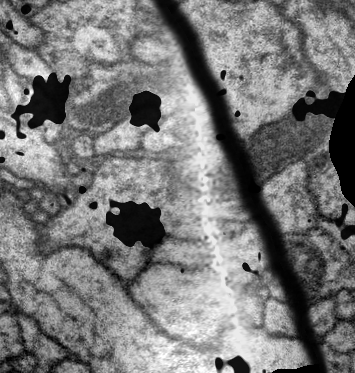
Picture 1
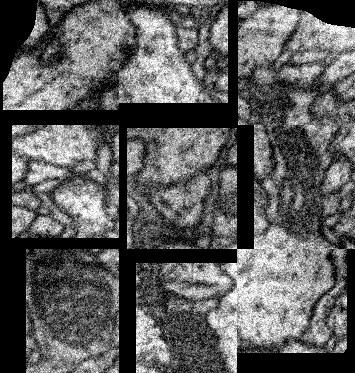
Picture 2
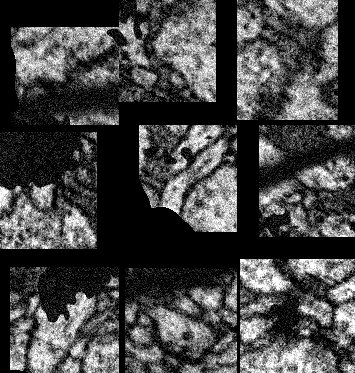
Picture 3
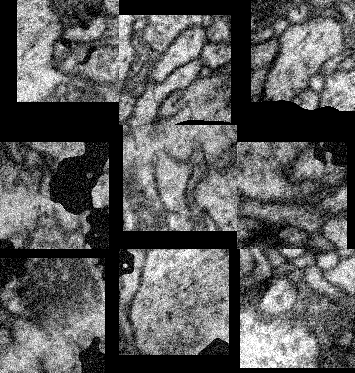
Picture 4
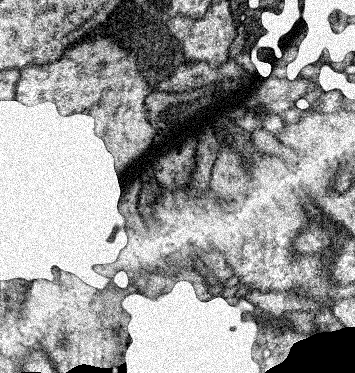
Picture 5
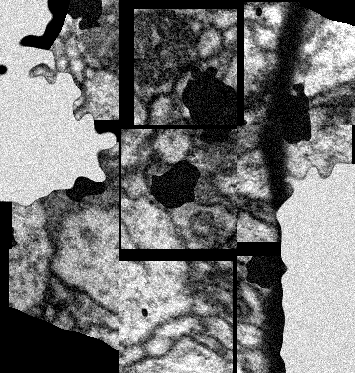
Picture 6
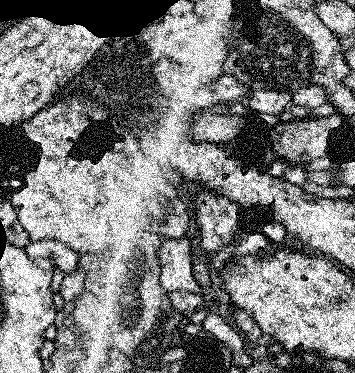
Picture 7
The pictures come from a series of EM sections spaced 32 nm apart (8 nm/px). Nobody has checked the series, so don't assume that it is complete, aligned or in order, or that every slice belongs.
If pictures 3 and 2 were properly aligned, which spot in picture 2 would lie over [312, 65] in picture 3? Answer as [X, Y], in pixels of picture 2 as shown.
[73, 84]

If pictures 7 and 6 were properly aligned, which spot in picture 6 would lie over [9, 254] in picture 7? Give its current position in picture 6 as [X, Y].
[146, 370]

